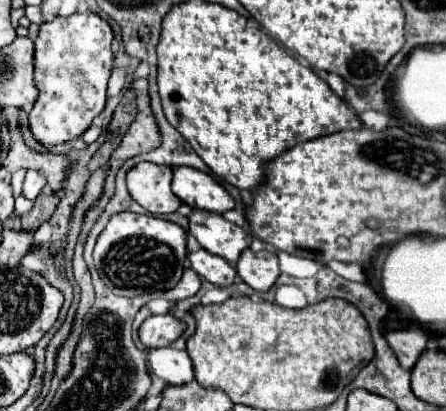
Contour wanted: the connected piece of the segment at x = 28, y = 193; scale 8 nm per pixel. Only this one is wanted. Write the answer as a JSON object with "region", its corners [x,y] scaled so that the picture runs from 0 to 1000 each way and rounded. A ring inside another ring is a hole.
{"region":[[[63,414],[49,467],[54,467],[54,477],[58,477],[63,487],[81,487],[81,477],[90,472],[90,462],[94,462],[99,453],[103,453],[103,433],[99,433],[90,418],[81,418],[81,414]]]}

